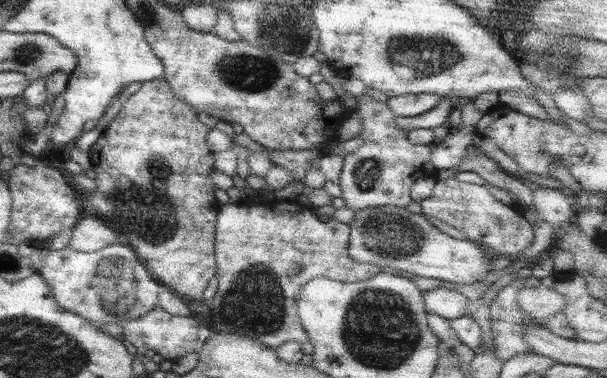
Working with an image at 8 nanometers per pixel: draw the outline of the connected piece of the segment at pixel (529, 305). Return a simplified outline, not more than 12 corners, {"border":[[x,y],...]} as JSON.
{"border":[[548,286],[524,287],[519,307],[542,323],[564,309],[565,298]]}

